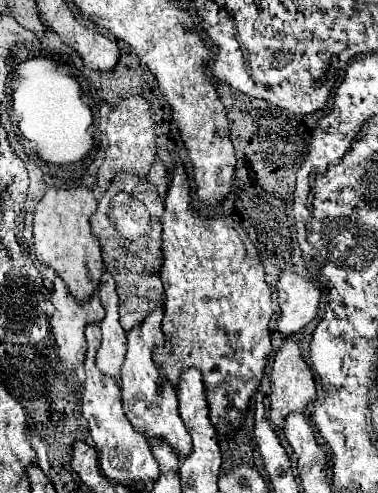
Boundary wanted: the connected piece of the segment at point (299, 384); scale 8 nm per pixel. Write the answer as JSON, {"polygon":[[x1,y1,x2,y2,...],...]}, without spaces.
{"polygon":[[285,336,283,348,279,348,277,354,275,354,275,362,273,362,273,370,271,370,271,396,269,398,271,398,269,418,279,428,283,428,285,414,303,412,307,408,307,404,315,400,315,380,313,380,313,374,311,374,307,362,303,360,299,340,295,340,293,336]]}

